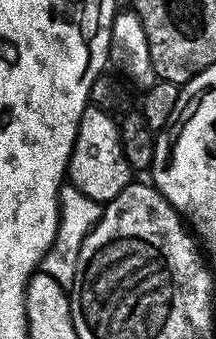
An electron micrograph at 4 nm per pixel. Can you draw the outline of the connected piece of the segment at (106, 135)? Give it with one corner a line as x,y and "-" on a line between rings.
87,106
80,118
76,142
70,155
69,183
74,184
80,194
103,206
116,198
116,194
120,194
120,190
124,190
132,182
132,169
120,146
118,125
119,121
111,113
102,108

